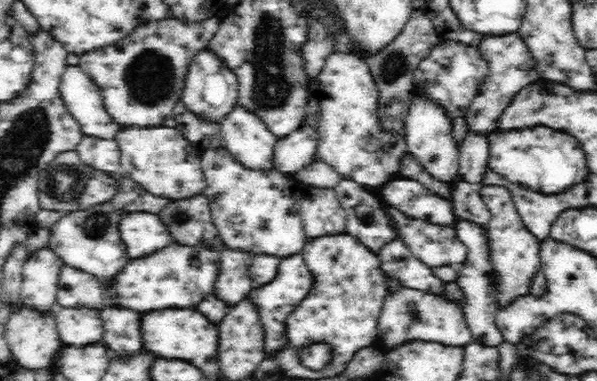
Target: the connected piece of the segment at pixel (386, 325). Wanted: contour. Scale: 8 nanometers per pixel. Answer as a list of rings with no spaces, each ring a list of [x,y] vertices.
[[[406,287],[396,294],[385,297],[380,317],[378,317],[377,332],[376,348],[382,346],[382,341],[386,341],[384,345],[398,345],[398,341],[404,341],[406,337],[414,337],[420,341],[436,341],[436,343],[454,345],[454,347],[464,347],[474,341],[460,305],[448,299],[442,299],[438,295]]]

